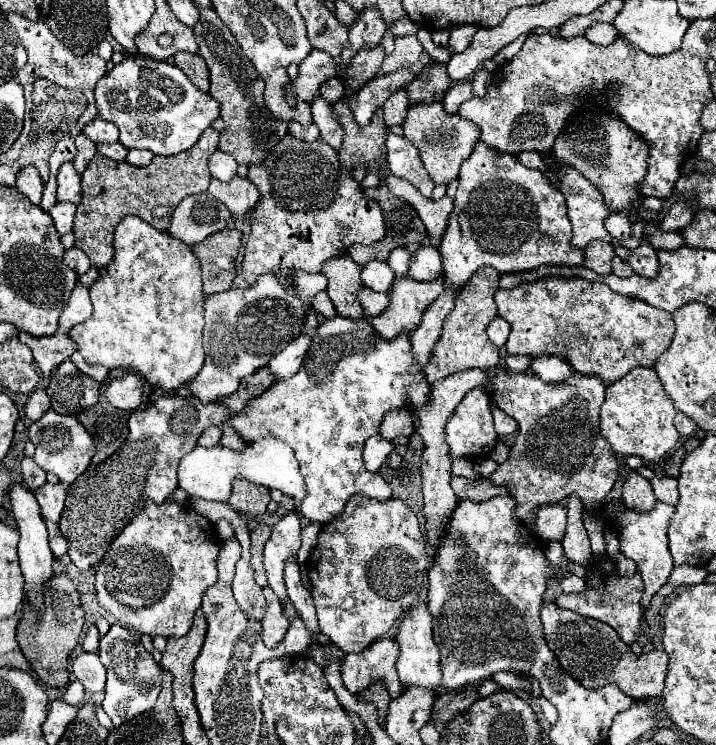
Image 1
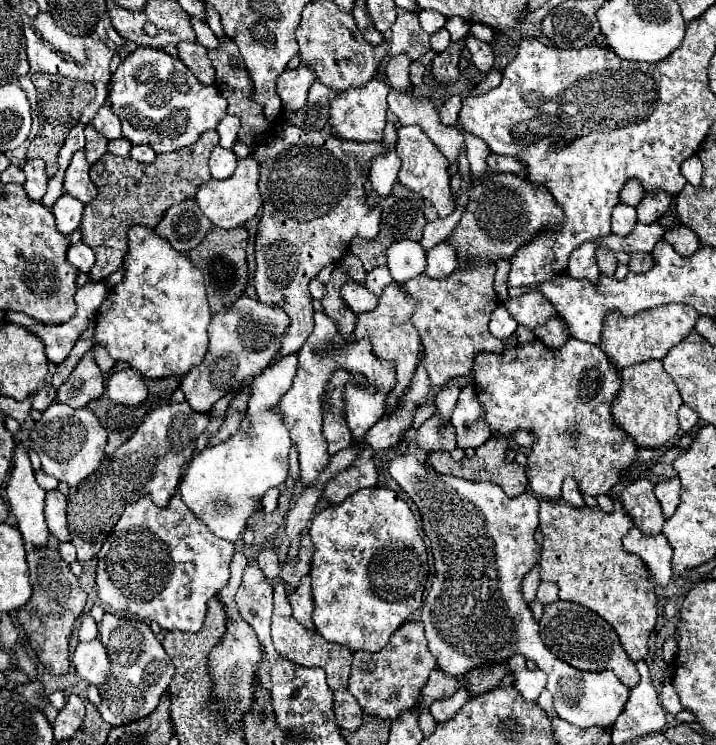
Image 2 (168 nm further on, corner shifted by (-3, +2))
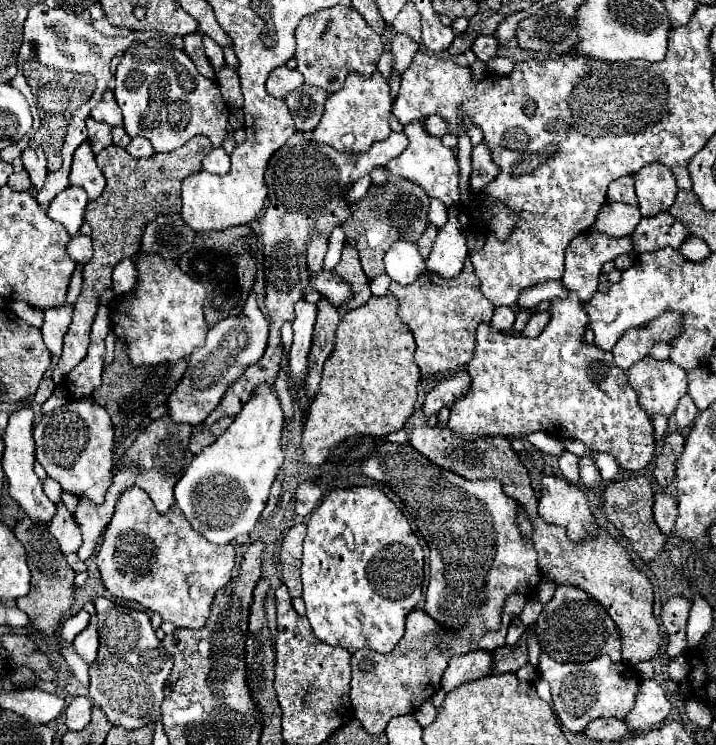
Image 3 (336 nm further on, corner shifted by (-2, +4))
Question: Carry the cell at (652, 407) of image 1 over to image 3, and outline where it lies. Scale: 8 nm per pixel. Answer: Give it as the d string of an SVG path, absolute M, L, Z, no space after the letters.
M649 356L641 358L639 362L635 362L627 370L627 376L629 376L629 384L635 388L635 392L639 396L641 408L649 416L653 416L657 412L661 412L665 416L671 416L673 410L675 410L675 404L679 402L679 398L687 394L687 372L683 368L671 364L671 360L659 362L659 360L653 360Z

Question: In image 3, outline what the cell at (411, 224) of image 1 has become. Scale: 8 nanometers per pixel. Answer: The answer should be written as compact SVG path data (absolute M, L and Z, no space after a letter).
M389 178L387 184L377 186L371 184L369 192L363 200L349 206L351 216L341 224L345 230L345 242L357 248L363 272L369 280L383 274L383 256L391 248L393 242L417 242L419 236L429 226L427 210L429 210L429 196L419 184L413 184L405 178Z

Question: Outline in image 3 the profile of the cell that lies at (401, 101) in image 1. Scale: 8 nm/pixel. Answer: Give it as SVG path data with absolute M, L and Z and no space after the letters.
M395 34L393 40L391 40L391 52L395 56L395 66L393 70L397 70L399 74L403 74L411 60L413 60L413 54L419 50L419 44L411 38L411 36L403 36L403 34Z

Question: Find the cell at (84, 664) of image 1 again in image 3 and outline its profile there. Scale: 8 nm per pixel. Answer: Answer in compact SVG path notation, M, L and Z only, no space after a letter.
M95 620L89 622L89 626L73 640L73 646L77 650L77 654L91 664L97 658L97 648L99 648L99 634L97 634L97 626Z

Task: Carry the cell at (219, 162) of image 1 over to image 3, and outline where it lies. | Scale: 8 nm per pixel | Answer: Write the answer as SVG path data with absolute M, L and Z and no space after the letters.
M213 148L205 158L203 158L203 170L211 174L227 174L229 172L229 156L225 154L223 148Z

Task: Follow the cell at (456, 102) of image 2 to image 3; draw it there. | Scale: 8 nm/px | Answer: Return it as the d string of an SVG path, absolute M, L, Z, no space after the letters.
M429 116L427 120L423 120L423 128L425 128L425 132L427 134L431 134L431 136L437 136L437 138L441 138L445 132L447 132L447 124L445 124L445 120L441 118L441 116Z

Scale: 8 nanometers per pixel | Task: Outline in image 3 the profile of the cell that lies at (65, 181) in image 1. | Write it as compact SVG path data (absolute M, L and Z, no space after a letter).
M83 142L75 150L69 182L73 186L85 188L85 192L89 194L89 200L97 198L103 192L103 188L105 188L105 176L103 176L101 168L95 162L95 154L91 152L89 142Z

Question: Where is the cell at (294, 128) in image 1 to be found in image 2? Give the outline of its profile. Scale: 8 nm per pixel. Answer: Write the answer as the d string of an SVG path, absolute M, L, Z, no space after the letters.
M314 82L308 92L308 102L304 110L288 112L288 122L294 126L300 126L302 130L324 130L328 124L328 112L330 112L330 100L336 98L336 90Z

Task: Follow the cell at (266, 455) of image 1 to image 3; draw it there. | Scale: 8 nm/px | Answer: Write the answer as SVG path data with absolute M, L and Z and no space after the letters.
M271 386L255 390L255 396L235 416L231 426L205 450L201 450L175 486L175 500L191 526L213 544L229 544L239 534L249 534L269 498L269 488L283 464L281 430L283 410Z

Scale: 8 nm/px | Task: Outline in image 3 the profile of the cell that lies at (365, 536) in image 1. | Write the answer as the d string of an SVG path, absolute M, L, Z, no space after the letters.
M377 486L331 490L307 520L301 560L301 596L307 606L307 620L319 640L329 646L341 646L351 654L361 648L387 654L395 648L405 632L407 614L419 604L423 594L423 548L403 512L383 490Z

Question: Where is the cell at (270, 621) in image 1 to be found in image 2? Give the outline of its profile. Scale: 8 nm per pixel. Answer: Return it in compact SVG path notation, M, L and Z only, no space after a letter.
M278 582L274 586L274 612L272 612L272 642L274 648L280 652L280 656L288 658L294 664L300 666L308 666L308 668L324 668L326 670L326 678L328 678L328 686L330 690L338 690L338 688L346 688L348 684L348 676L350 676L350 664L352 664L352 652L340 644L328 642L324 640L320 634L308 634L304 630L304 626L300 626L294 618L292 618L292 610L288 604L288 592L286 586L282 582Z

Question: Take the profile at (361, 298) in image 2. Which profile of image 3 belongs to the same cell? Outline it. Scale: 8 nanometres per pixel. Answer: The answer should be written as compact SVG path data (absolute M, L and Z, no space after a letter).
M309 270L309 282L323 298L327 298L337 308L339 304L343 304L343 300L349 300L351 296L351 290L347 288L347 284L343 284L343 280L339 280L335 274L323 278L323 270L319 270L317 274L311 274Z

